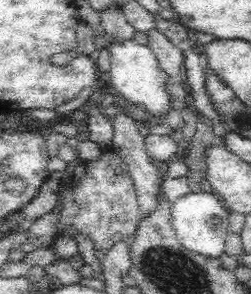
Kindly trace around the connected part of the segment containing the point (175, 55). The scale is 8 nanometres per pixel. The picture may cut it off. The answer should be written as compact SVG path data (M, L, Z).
M156 27L146 33L148 47L154 52L161 69L172 79L179 81L184 76L184 56L181 49L175 47L173 41L169 41Z

